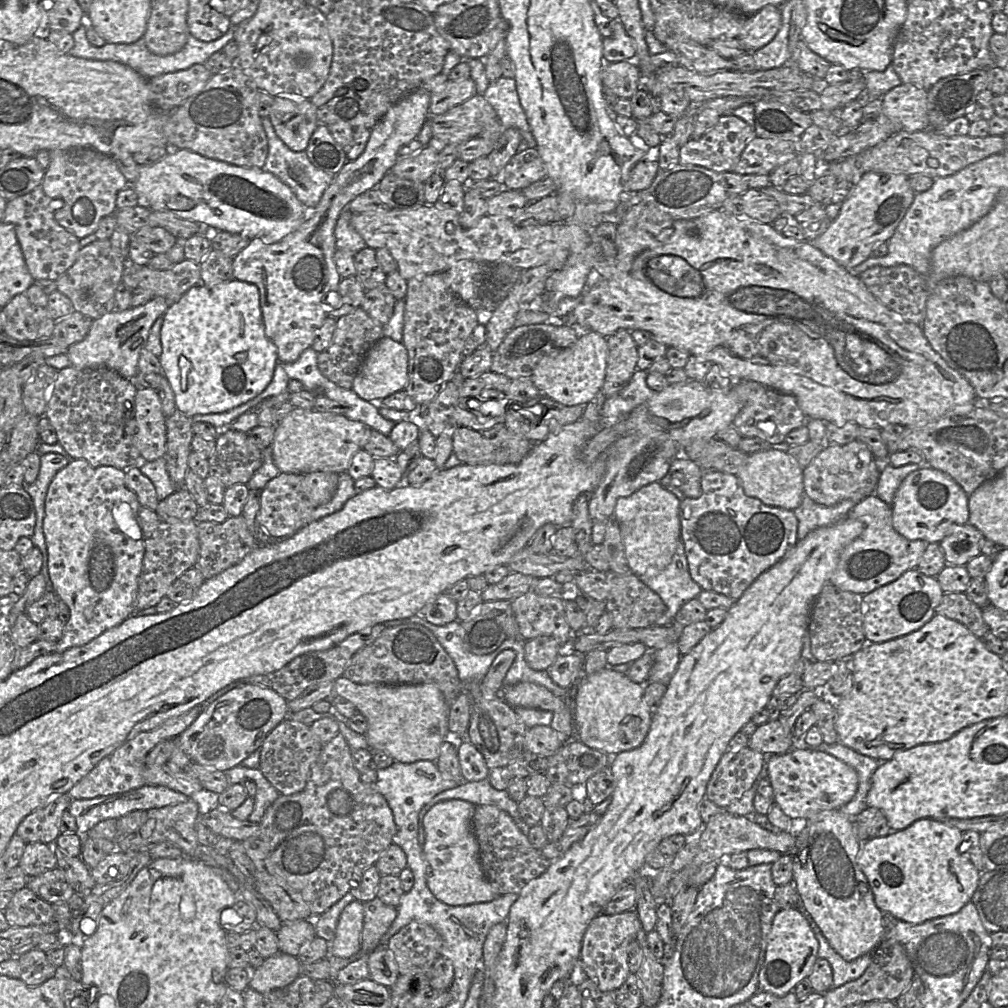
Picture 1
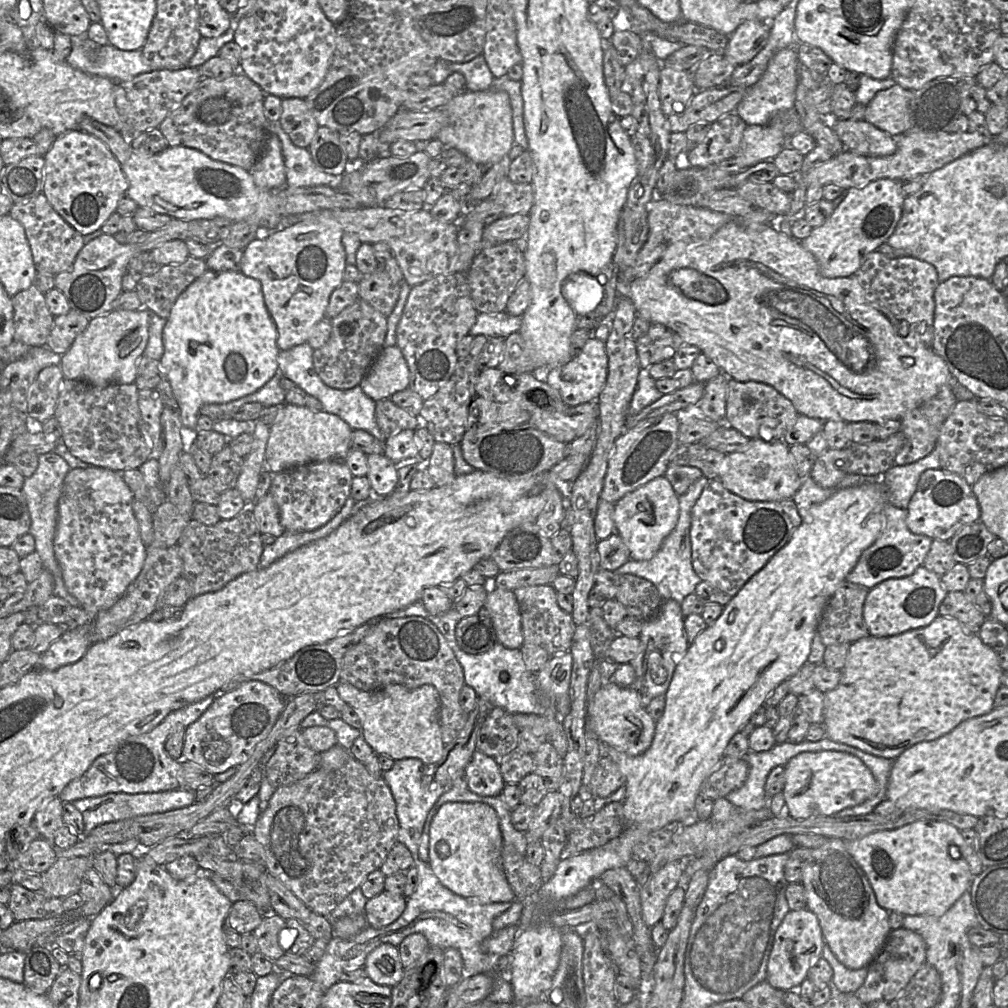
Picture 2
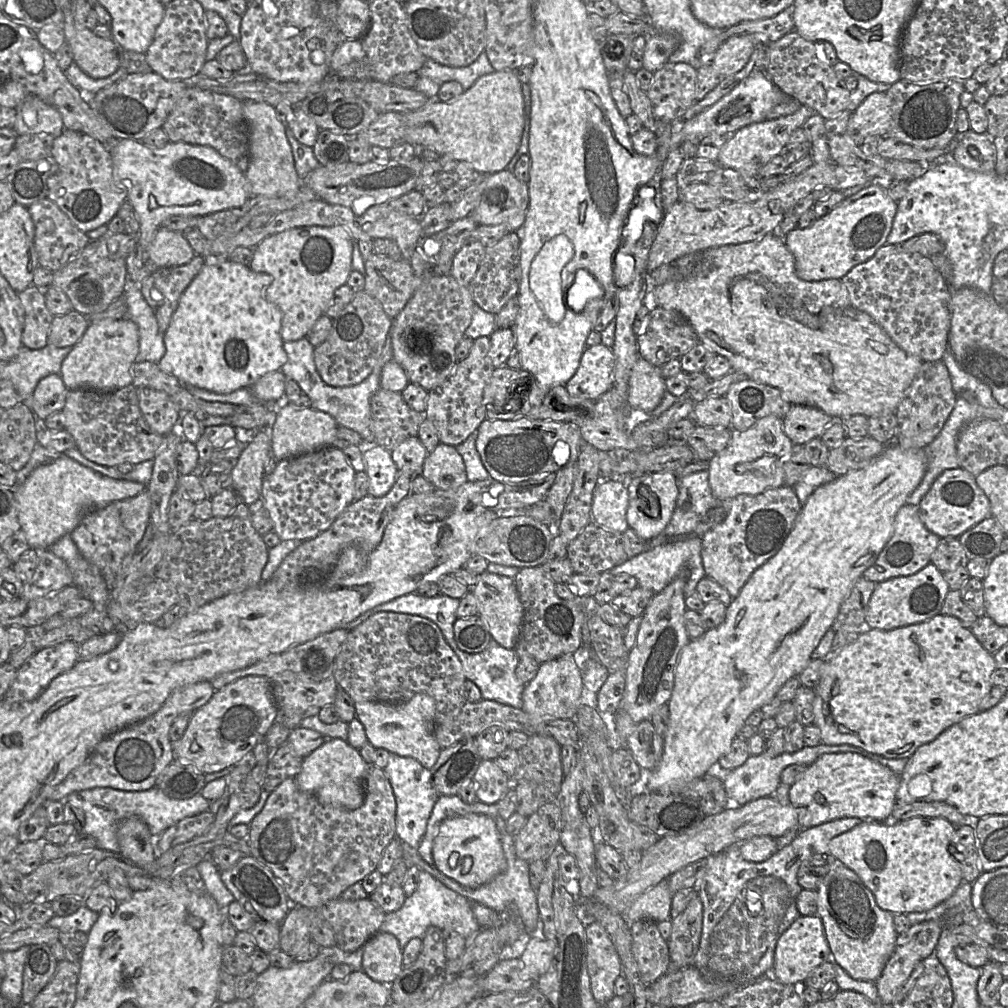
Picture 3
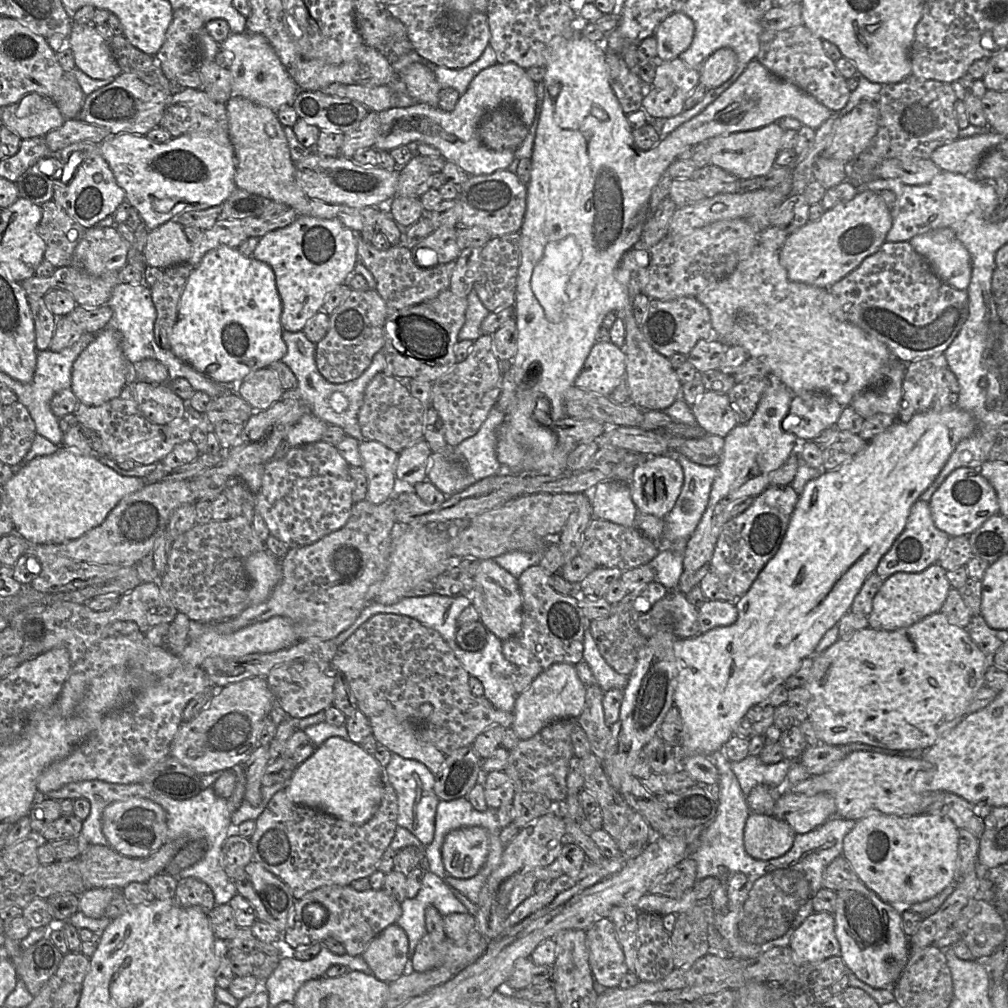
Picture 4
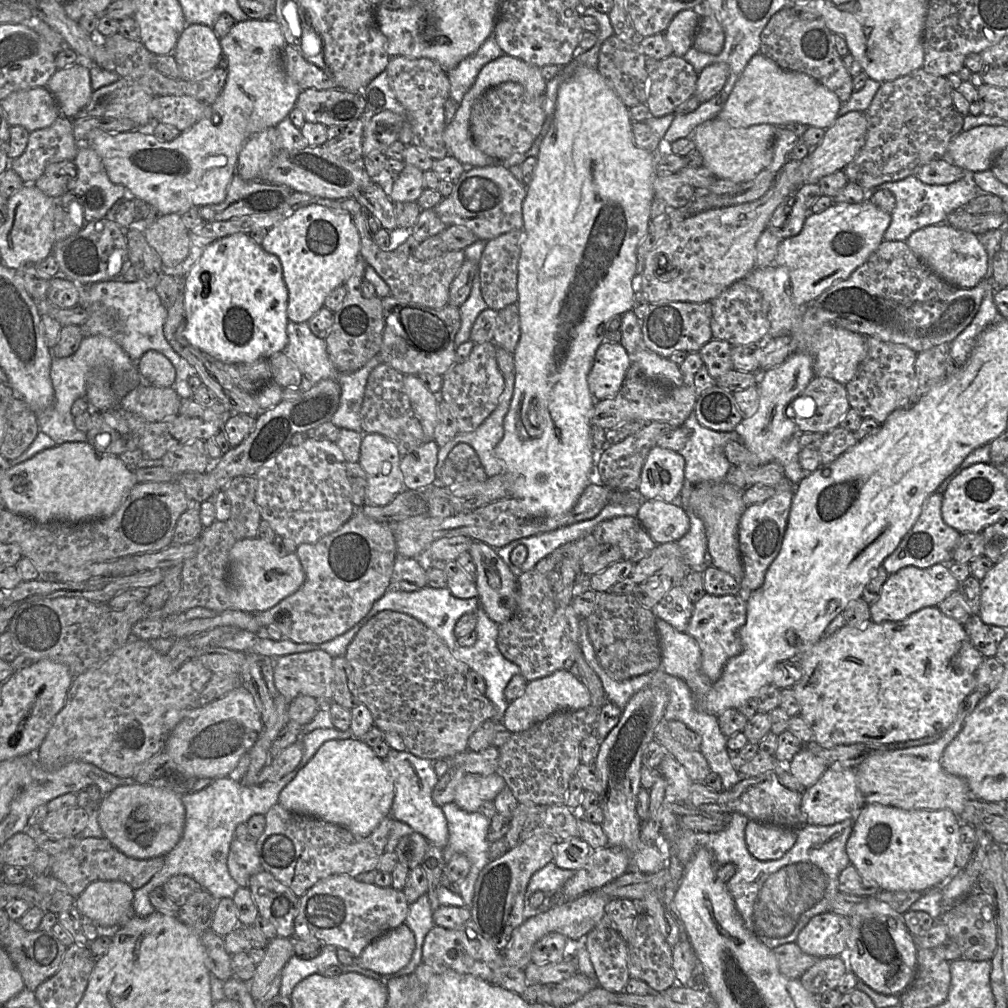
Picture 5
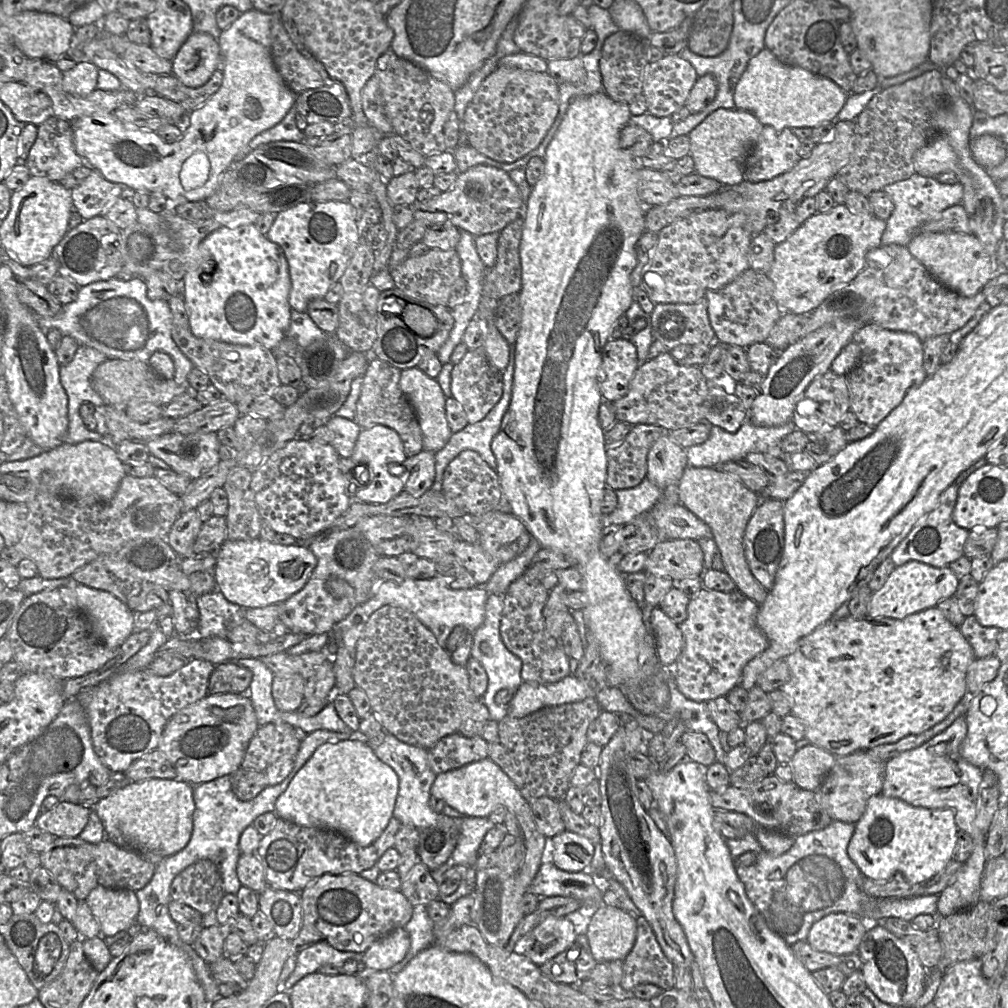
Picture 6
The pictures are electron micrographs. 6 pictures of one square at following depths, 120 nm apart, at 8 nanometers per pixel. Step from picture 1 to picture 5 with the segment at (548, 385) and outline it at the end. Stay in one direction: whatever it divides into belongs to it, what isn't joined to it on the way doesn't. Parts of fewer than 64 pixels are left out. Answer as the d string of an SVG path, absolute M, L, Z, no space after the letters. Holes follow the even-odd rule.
M602 342L599 345L587 377L595 401L612 398L618 393L630 365L628 353L621 343Z

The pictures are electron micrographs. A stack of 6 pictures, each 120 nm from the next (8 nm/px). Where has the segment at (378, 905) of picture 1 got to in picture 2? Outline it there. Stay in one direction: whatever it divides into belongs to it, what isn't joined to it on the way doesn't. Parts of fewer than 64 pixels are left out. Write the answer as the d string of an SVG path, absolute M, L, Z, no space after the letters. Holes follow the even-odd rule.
M383 891L377 896L367 899L364 907L369 926L379 929L393 923L404 911L406 898Z

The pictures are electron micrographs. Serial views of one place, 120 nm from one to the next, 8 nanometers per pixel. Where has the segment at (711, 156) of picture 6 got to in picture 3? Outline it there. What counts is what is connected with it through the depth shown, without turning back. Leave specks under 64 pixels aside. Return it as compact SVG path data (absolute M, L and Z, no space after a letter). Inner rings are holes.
M801 105L799 109L791 115L753 123L737 130L727 137L718 155L718 164L752 177L758 177L759 170L774 156L783 153L783 147L788 142L790 135L796 129L801 128L805 121L813 114L815 114L815 112L812 109Z

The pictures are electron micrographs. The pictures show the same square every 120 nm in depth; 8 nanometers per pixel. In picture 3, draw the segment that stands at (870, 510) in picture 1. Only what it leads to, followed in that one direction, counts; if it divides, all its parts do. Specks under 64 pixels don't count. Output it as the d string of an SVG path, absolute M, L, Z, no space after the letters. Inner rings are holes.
M905 504L896 513L892 537L878 554L874 563L863 572L862 577L880 583L893 577L915 574L930 563L940 539L922 523L918 506Z

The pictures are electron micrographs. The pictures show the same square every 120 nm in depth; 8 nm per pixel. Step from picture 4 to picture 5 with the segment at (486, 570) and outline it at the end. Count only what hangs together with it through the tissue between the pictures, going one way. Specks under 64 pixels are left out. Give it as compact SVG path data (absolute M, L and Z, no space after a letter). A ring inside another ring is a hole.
M473 541L468 550L476 566L475 585L480 607L501 625L514 614L517 603L517 577L498 556L497 549Z

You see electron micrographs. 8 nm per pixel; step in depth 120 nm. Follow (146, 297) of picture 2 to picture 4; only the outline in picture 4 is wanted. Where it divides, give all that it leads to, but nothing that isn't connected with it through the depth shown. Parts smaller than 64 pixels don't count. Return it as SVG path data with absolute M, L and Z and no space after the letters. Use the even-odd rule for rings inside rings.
M188 263L164 268L162 276L150 287L156 309L154 339L161 348L170 349L169 335L177 320L182 291L193 269Z

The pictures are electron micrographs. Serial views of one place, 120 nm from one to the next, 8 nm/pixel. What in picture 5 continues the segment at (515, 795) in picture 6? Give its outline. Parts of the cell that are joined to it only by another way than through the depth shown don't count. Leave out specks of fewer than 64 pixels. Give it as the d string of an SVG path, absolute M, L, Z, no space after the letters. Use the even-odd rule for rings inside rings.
M497 773L467 774L456 790L454 803L465 811L478 812L483 803L493 801L506 786L504 778Z

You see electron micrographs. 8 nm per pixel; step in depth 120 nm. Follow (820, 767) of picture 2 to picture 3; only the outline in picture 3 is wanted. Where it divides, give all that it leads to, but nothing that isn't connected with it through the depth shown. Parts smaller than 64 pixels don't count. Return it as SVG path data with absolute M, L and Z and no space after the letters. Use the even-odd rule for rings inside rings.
M852 752L828 753L808 765L803 775L791 785L789 802L797 809L800 829L846 817L885 822L888 818L893 818L891 813L897 801L899 785L900 775L876 761Z

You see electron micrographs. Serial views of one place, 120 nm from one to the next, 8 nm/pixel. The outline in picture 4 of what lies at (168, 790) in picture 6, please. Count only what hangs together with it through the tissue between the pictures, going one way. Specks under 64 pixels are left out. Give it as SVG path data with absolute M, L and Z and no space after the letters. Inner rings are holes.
M141 797L109 804L102 814L102 831L109 846L118 853L132 858L146 858L156 853L167 841L167 817L157 803Z

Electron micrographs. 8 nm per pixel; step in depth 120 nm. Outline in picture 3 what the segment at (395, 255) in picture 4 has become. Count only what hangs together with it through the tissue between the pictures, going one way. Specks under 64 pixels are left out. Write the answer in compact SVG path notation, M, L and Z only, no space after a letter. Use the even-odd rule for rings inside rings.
M373 253L364 264L363 290L381 304L391 319L403 310L425 279L418 277L410 262L403 258L395 261Z

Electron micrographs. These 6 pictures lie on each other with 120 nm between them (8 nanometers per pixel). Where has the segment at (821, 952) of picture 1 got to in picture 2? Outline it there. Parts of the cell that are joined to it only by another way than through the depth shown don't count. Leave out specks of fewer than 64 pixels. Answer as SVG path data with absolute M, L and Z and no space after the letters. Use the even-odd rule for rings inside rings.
M826 942L822 950L822 957L828 961L833 969L830 985L834 990L854 993L863 985L868 973L867 967L856 970L847 968L837 959Z

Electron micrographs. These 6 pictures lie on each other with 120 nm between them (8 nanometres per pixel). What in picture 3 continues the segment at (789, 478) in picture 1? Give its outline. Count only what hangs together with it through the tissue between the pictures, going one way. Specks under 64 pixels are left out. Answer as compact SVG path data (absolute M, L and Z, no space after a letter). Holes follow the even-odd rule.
M774 415L759 419L752 427L743 432L734 432L727 447L709 461L709 484L713 496L719 501L730 500L737 495L756 496L769 489L784 485L786 458L794 443L783 431L783 419ZM764 455L773 455L773 473L765 476L757 471L737 472L737 466L753 462Z

